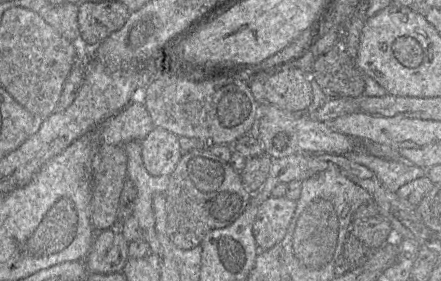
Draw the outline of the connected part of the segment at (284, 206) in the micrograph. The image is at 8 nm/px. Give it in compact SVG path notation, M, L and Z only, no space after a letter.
M269 197L258 207L253 235L260 251L279 243L286 235L296 202L285 197Z

